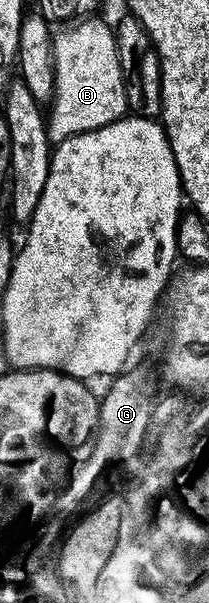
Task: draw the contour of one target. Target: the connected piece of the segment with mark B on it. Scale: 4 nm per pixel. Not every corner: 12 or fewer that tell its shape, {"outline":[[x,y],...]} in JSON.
{"outline":[[112,25],[51,41],[52,145],[129,112]]}

